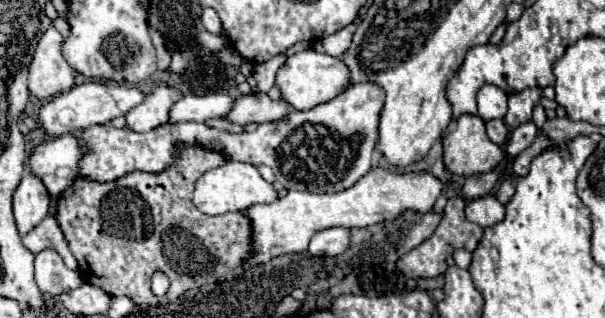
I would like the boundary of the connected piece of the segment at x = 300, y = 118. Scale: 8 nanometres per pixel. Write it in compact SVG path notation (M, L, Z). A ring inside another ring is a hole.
M353 84L353 88L343 90L337 98L319 104L311 110L305 112L289 112L285 118L277 122L265 122L259 124L255 132L247 134L231 134L219 128L211 128L207 124L193 124L193 122L179 122L179 124L161 124L145 134L139 132L129 132L127 128L113 128L109 124L97 124L91 128L77 130L75 136L89 148L87 154L79 158L79 176L93 180L93 182L113 182L129 172L141 170L141 172L163 172L165 168L173 166L179 152L179 144L197 144L207 150L223 154L227 160L237 160L237 162L249 162L249 164L265 164L273 168L275 178L287 188L287 190L301 190L301 192L315 192L315 194L325 194L325 192L341 192L351 188L359 178L363 178L371 170L371 156L377 144L377 124L379 124L379 114L383 108L383 98L385 94L377 84Z

